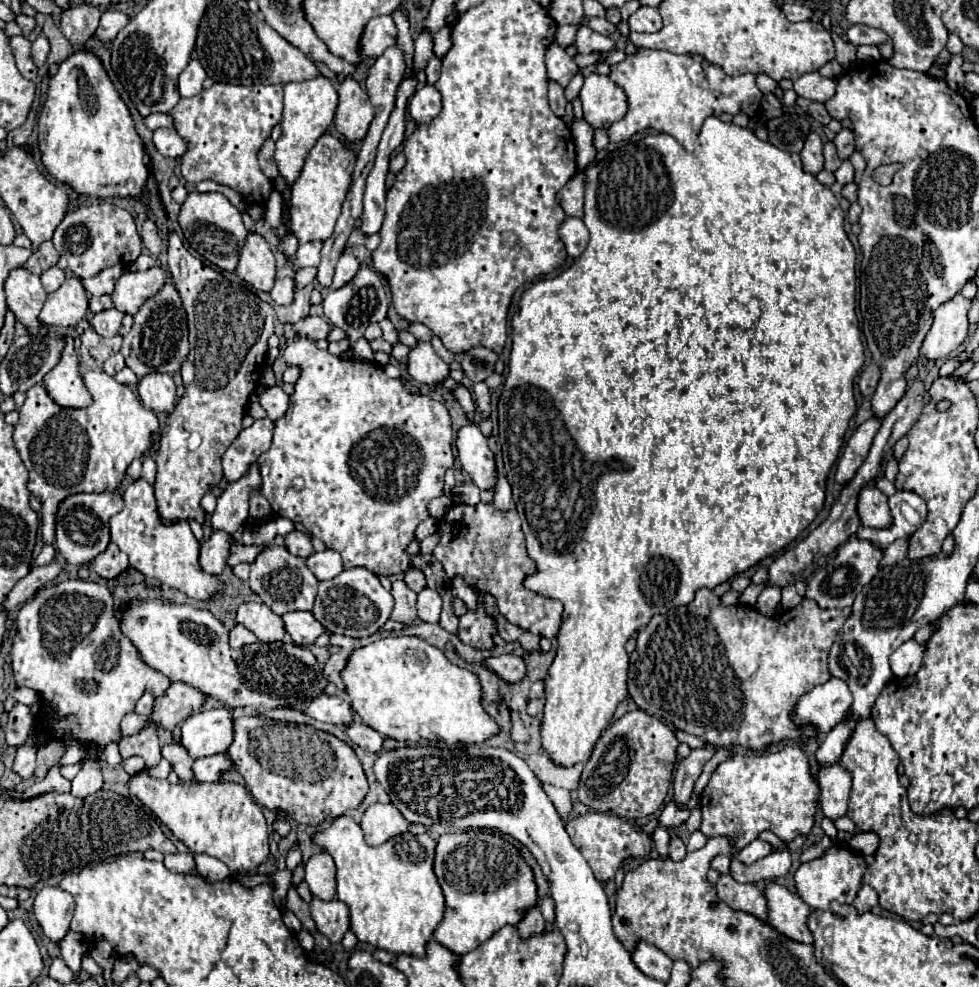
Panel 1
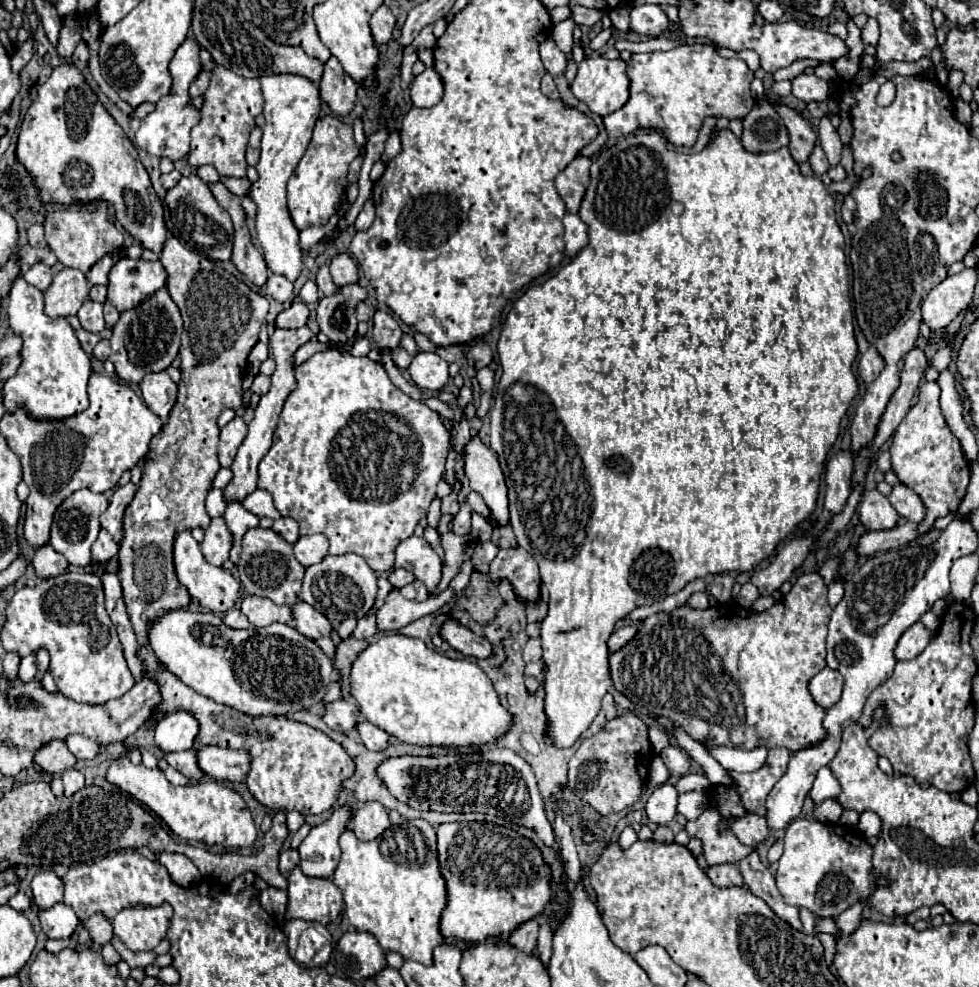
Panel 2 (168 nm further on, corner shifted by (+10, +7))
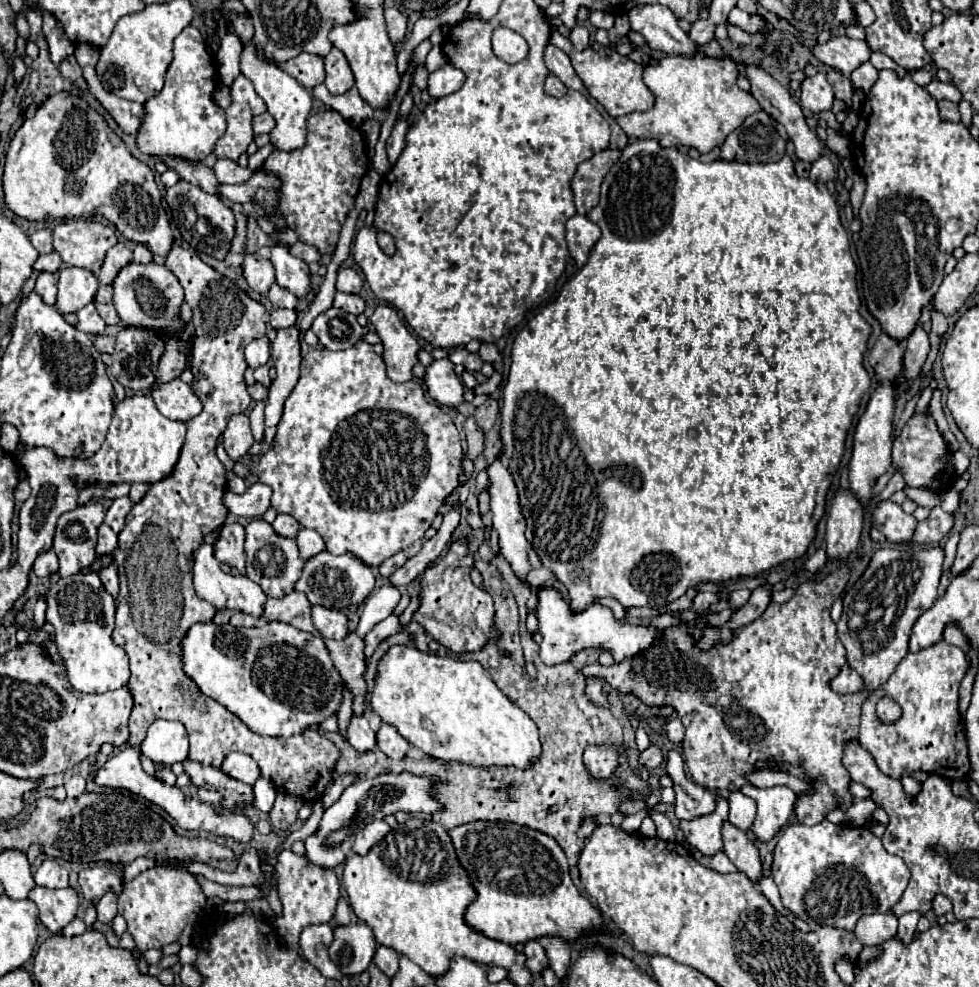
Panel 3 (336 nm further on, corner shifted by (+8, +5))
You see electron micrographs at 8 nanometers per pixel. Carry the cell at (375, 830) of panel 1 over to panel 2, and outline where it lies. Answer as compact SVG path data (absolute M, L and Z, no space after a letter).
M367 801L367 803L363 803L355 811L355 817L353 817L353 833L361 841L371 841L371 839L379 837L389 827L391 827L391 823L389 823L387 811L377 801Z

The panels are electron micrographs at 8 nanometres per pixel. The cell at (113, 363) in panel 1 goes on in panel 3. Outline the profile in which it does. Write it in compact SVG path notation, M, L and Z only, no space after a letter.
M97 335L95 341L93 341L95 349L99 353L113 353L115 349L115 337L109 337L109 335Z

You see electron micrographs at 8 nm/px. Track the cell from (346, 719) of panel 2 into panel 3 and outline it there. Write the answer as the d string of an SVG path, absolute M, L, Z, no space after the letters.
M353 715L345 731L345 739L359 751L367 753L375 747L375 731L369 727L365 715Z

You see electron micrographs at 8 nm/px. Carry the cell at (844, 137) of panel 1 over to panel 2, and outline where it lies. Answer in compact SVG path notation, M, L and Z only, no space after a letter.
M829 115L825 119L821 119L821 123L819 123L819 143L821 143L829 163L837 165L839 159L841 159L841 147L843 147L843 143L841 143L835 127L831 125L831 117Z

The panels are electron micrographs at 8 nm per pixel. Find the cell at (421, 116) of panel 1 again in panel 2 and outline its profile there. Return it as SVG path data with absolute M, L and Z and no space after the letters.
M425 69L417 75L409 89L415 107L433 107L443 97L443 81L435 69Z

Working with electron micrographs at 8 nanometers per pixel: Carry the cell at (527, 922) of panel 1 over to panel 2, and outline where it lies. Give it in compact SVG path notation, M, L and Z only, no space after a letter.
M531 919L531 921L519 925L509 935L509 943L513 947L517 947L519 951L533 955L535 953L535 947L537 947L537 933L539 933L539 923L537 923L537 919Z

